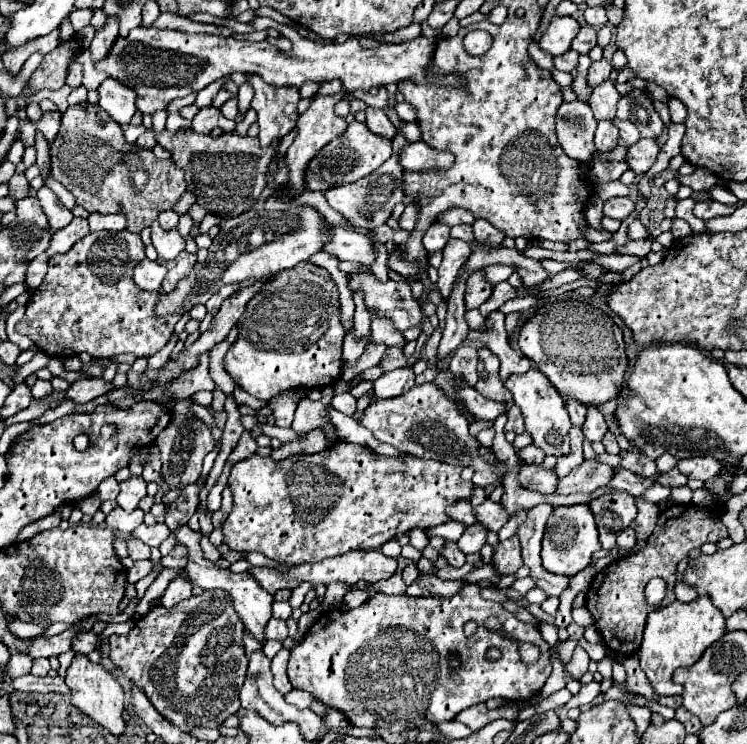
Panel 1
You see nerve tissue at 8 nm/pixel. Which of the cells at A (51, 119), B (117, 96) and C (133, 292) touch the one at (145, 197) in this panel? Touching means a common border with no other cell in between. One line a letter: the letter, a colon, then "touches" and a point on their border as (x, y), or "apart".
A: touches (58, 129)
B: touches (109, 115)
C: touches (133, 231)

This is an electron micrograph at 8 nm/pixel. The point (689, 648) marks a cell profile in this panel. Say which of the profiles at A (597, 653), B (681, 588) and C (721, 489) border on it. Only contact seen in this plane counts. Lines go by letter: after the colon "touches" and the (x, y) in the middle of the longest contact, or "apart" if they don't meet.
A: apart
B: touches (686, 602)
C: touches (644, 628)

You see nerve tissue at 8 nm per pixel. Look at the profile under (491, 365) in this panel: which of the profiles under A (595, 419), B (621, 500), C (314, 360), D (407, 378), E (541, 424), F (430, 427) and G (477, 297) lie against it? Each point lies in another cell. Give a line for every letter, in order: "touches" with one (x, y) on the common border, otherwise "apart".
A: apart
B: apart
C: apart
D: apart
E: touches (508, 391)
F: apart
G: apart

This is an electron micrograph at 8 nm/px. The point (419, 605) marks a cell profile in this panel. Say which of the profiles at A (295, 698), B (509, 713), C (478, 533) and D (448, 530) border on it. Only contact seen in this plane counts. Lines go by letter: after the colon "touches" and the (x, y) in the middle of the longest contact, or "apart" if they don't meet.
A: touches (306, 691)
B: touches (468, 707)
C: apart
D: apart

